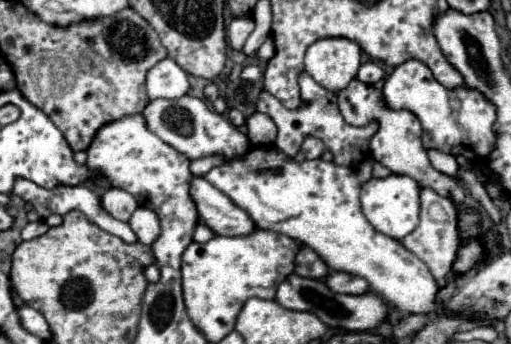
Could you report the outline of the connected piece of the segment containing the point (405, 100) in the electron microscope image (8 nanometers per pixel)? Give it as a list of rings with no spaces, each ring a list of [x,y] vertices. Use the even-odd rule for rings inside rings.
[[[406,61],[398,65],[392,75],[386,79],[382,87],[384,103],[390,109],[408,109],[416,113],[424,127],[424,147],[438,149],[452,155],[464,155],[466,159],[486,159],[490,149],[494,149],[494,105],[486,101],[478,91],[470,91],[466,87],[446,89],[430,77],[430,69],[420,61]],[[452,97],[458,99],[458,107],[452,107]]]

